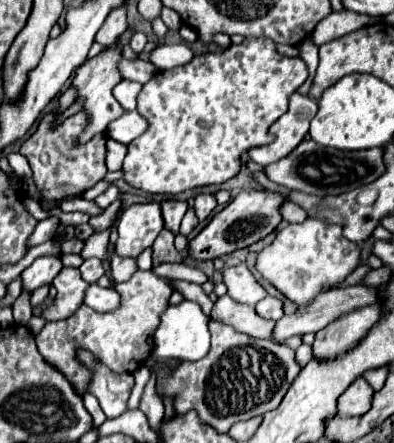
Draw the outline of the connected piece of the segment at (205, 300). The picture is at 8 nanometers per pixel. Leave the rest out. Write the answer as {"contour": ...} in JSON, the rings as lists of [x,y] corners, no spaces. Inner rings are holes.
{"contour":[[[172,280],[172,282],[170,282],[170,286],[172,286],[176,292],[180,292],[184,298],[198,302],[198,304],[200,304],[200,308],[202,308],[202,312],[204,312],[206,316],[210,316],[212,300],[204,294],[202,286],[198,286],[198,284],[190,284],[190,282],[180,282],[180,280]]]}

